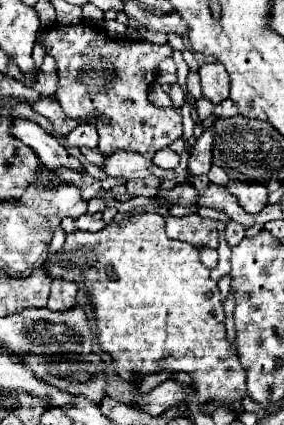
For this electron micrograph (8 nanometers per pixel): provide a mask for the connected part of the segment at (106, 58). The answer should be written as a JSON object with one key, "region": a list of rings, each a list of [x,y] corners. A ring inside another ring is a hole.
{"region":[[[55,23],[51,29],[43,29],[47,33],[39,33],[39,41],[45,47],[45,53],[55,59],[57,65],[57,77],[59,77],[59,89],[57,89],[57,101],[61,103],[65,115],[81,121],[89,121],[97,125],[99,131],[99,151],[103,155],[111,155],[115,151],[131,151],[139,153],[143,157],[153,157],[155,151],[171,145],[175,139],[183,135],[181,129],[181,111],[179,109],[161,109],[155,107],[149,101],[149,87],[155,81],[155,67],[165,59],[171,57],[173,49],[169,45],[153,45],[149,41],[115,41],[105,31],[97,31],[85,23],[79,23],[75,27]],[[101,111],[105,115],[105,121],[93,121],[89,119],[89,113]]]}

